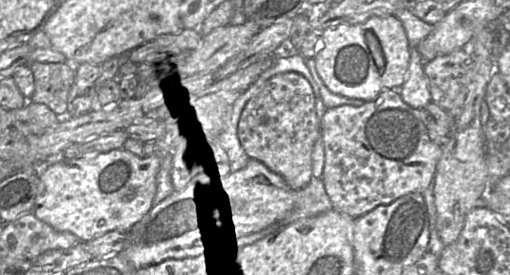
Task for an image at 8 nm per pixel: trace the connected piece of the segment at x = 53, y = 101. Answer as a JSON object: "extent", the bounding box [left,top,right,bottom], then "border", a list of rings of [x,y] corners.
{"extent":[27,62,76,115],"border":[[[70,62],[27,63],[34,74],[35,89],[33,102],[47,105],[54,113],[61,115],[68,110],[68,95],[76,80],[75,66]]]}

